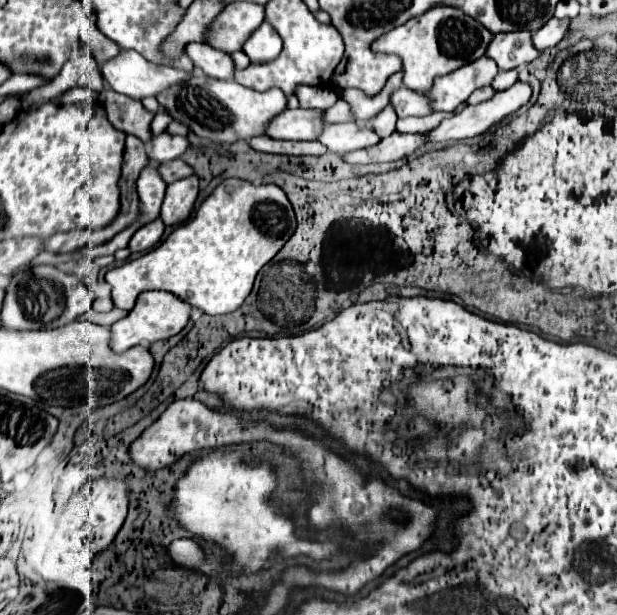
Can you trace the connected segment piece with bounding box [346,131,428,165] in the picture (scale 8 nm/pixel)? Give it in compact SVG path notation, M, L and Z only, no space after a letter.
M394 131L392 135L380 139L380 143L372 145L372 147L350 151L346 155L346 161L352 163L352 165L400 161L400 159L412 155L418 147L422 147L426 143L426 135L428 133L400 133L400 131Z

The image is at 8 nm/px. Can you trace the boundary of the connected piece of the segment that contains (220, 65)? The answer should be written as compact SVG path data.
M188 43L186 55L192 59L196 67L200 67L208 77L214 79L232 79L234 63L228 53L218 51L206 43Z

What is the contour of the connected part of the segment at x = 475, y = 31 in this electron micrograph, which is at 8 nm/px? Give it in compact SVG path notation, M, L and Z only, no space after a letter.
M432 7L420 17L408 19L404 25L392 29L384 37L374 43L374 51L396 53L402 57L404 69L404 85L414 91L430 91L434 79L440 75L448 75L458 67L472 63L474 59L486 53L486 47L492 39L492 33L482 27L476 19L466 15L456 7Z

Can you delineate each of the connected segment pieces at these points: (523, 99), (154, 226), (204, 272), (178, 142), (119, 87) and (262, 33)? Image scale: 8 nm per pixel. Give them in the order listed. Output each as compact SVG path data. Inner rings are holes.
M516 81L510 89L498 91L492 99L478 103L478 105L468 105L458 115L444 119L434 131L430 131L428 141L440 143L448 139L476 137L488 131L498 121L502 121L504 117L518 111L524 103L528 103L530 95L532 95L530 83Z
M154 219L152 223L146 223L142 225L130 239L128 243L128 249L132 253L140 253L140 251L148 251L152 249L160 239L162 239L162 233L164 233L164 223L162 219Z
M234 177L224 179L200 205L200 209L188 221L176 227L158 247L106 273L106 281L112 285L112 301L116 307L130 311L136 303L136 297L142 291L164 289L178 295L180 299L186 299L192 307L198 307L208 315L232 313L250 295L256 273L284 247L294 229L296 229L294 209L286 193L278 185L274 183L252 185L250 181Z
M168 131L160 133L154 137L152 141L152 149L148 153L150 159L158 161L158 163L164 163L168 159L176 159L180 157L186 149L188 149L190 141L188 137L182 137L182 135L170 135Z
M134 49L120 51L114 59L102 65L104 81L118 93L124 93L132 99L144 99L166 91L174 83L188 79L192 73L186 73L176 67L156 65Z
M262 23L242 49L250 61L270 61L276 59L276 55L282 51L282 39L268 23Z

